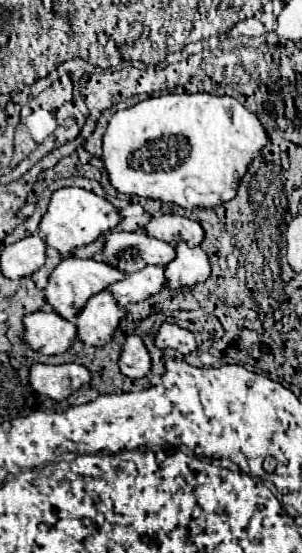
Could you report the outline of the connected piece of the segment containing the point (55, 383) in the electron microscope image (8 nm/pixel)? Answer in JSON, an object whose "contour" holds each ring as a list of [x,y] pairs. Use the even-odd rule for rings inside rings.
{"contour":[[[78,363],[64,365],[32,365],[30,367],[30,385],[54,401],[70,397],[76,389],[90,381],[90,371]]]}

